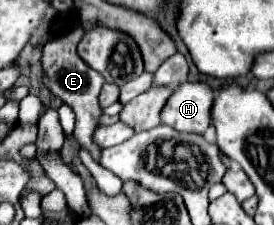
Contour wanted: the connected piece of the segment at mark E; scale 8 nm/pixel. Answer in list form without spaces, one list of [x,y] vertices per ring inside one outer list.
[[[78,28],[78,30],[72,30],[70,34],[66,36],[60,36],[60,40],[52,40],[44,46],[44,52],[42,52],[42,82],[44,86],[54,94],[58,96],[64,104],[68,104],[74,114],[76,114],[76,124],[74,124],[74,138],[78,140],[80,146],[84,146],[86,150],[90,150],[90,154],[94,156],[96,160],[96,154],[100,154],[100,148],[92,142],[92,132],[98,124],[98,118],[100,118],[100,104],[98,104],[98,94],[100,94],[100,88],[104,84],[104,78],[100,78],[100,74],[96,74],[96,70],[92,70],[78,54],[76,54],[76,44],[80,42],[84,30]]]

